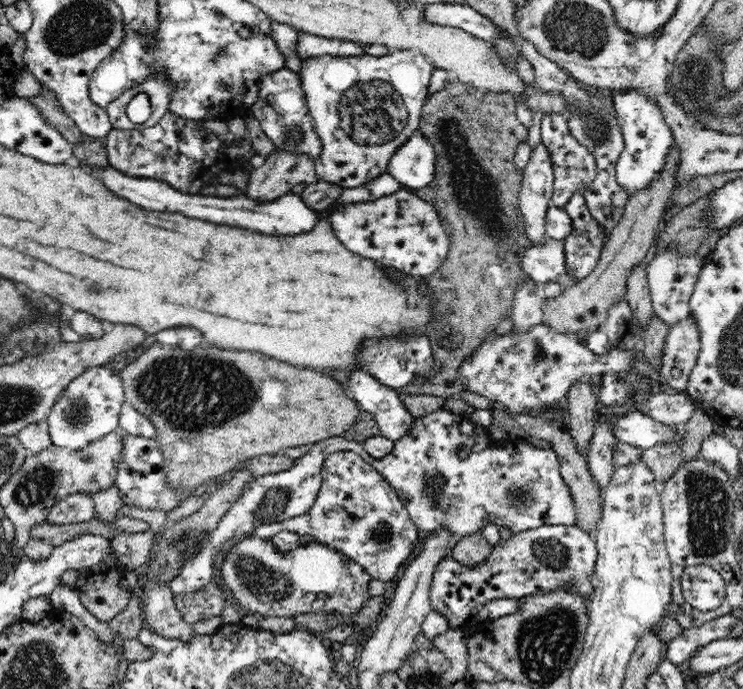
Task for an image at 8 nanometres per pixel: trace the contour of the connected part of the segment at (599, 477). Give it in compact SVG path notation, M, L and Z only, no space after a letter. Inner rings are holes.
M604 420L600 426L595 428L587 444L586 460L589 471L600 488L610 484L611 476L615 471L612 453L614 445L618 440L610 429L610 424Z

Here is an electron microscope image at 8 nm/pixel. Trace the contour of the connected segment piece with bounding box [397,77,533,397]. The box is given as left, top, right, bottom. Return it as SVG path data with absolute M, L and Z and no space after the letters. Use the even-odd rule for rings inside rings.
M451 77L442 90L426 99L422 108L418 132L434 145L436 174L434 180L422 189L424 192L415 192L438 211L449 234L450 246L442 266L426 277L434 297L434 306L431 306L434 316L428 326L427 338L432 345L432 354L438 368L431 377L414 381L413 384L397 390L400 396L422 394L452 397L453 394L466 390L465 380L461 378L459 371L461 362L473 354L504 318L511 316L518 286L524 282L532 282L530 276L520 267L518 258L523 248L532 247L533 244L530 244L525 235L524 219L519 207L523 171L516 169L514 163L518 144L527 140L529 129L516 117L516 101L510 93L482 91Z

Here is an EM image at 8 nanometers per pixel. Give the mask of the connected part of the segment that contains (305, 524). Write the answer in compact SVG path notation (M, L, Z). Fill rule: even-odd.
M348 451L332 452L322 464L322 486L306 514L254 528L254 536L272 539L288 530L302 540L312 540L341 551L363 566L372 579L387 583L412 554L418 542L418 527L410 518L394 487L361 456Z

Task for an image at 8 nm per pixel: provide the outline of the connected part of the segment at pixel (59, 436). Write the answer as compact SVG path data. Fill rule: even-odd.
M111 365L87 368L70 381L47 416L51 442L62 448L82 450L90 442L119 431L119 416L125 404L124 386L118 371Z

